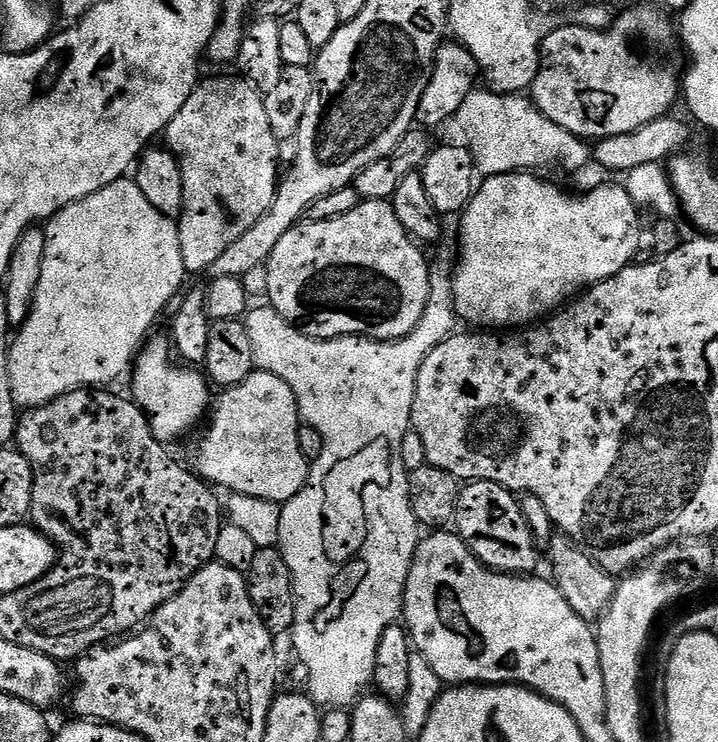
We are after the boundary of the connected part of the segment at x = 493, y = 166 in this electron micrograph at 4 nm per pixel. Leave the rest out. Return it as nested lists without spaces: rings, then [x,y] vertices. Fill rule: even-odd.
[[[474,90],[462,102],[455,123],[460,124],[463,143],[472,151],[481,177],[501,176],[511,172],[560,167],[564,172],[580,172],[590,164],[590,148],[580,137],[554,126],[524,94]]]

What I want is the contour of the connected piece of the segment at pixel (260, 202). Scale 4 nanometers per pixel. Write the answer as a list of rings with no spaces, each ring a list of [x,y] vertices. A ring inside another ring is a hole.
[[[216,76],[213,80],[201,79],[190,98],[186,100],[186,106],[182,106],[178,114],[174,114],[166,130],[166,147],[176,155],[176,161],[182,170],[184,209],[178,217],[178,227],[182,262],[185,273],[188,274],[207,273],[228,247],[234,246],[234,242],[238,242],[238,238],[242,238],[242,234],[246,234],[250,226],[257,224],[268,213],[282,176],[282,144],[274,138],[274,130],[270,128],[270,118],[266,116],[264,109],[264,96],[243,78],[233,76]]]

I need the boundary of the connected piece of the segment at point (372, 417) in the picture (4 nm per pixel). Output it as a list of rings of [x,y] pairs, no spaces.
[[[455,247],[444,248],[436,257],[434,255],[431,257],[430,286],[432,289],[430,290],[430,298],[426,302],[424,316],[418,322],[418,326],[414,326],[414,330],[400,340],[370,340],[367,336],[339,336],[337,340],[316,340],[305,332],[301,332],[295,324],[291,324],[286,318],[282,318],[270,306],[253,307],[246,316],[250,342],[254,345],[254,362],[257,369],[282,378],[282,382],[286,382],[286,386],[290,386],[290,390],[294,390],[294,398],[300,411],[301,421],[314,426],[314,430],[318,430],[318,434],[322,434],[322,454],[316,460],[311,461],[308,482],[304,485],[303,490],[282,506],[279,540],[276,546],[285,558],[287,566],[290,567],[291,578],[294,582],[295,622],[290,639],[292,639],[293,646],[296,647],[297,654],[300,655],[301,662],[304,663],[305,670],[308,671],[306,692],[317,706],[323,706],[328,710],[334,708],[351,709],[352,705],[369,691],[374,674],[374,658],[378,650],[378,642],[385,630],[397,623],[403,613],[405,584],[408,581],[409,568],[412,565],[412,555],[416,553],[418,543],[418,535],[416,536],[418,525],[414,518],[414,510],[410,506],[410,494],[408,493],[410,473],[404,468],[402,460],[403,439],[406,438],[412,423],[412,407],[414,406],[414,390],[416,389],[418,370],[422,366],[426,354],[430,354],[430,350],[434,350],[434,346],[446,342],[446,338],[450,338],[458,328],[456,299],[452,289],[454,265],[457,260],[458,252]]]

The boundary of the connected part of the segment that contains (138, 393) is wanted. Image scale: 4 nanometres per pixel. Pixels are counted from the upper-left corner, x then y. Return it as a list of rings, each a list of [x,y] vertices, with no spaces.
[[[153,335],[141,347],[134,361],[134,367],[130,372],[130,377],[132,376],[130,396],[144,411],[144,415],[152,421],[154,438],[158,438],[165,446],[172,446],[175,440],[182,439],[187,432],[194,431],[196,427],[199,429],[205,423],[210,412],[210,396],[208,400],[210,384],[203,371],[192,366],[181,368],[174,359],[173,345],[165,337],[164,341],[162,337],[155,336]]]

